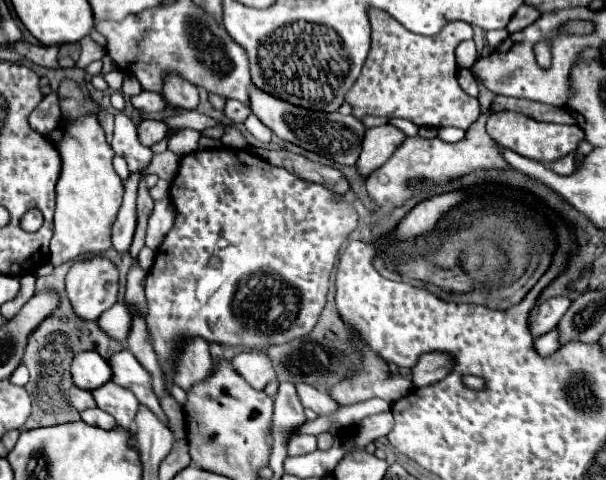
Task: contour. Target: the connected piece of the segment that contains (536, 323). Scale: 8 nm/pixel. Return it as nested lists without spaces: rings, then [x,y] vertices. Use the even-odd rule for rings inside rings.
[[[556,296],[556,298],[550,298],[546,302],[540,304],[538,312],[530,318],[530,332],[534,338],[554,330],[560,322],[560,318],[566,314],[570,306],[570,300],[564,298],[564,296]]]

